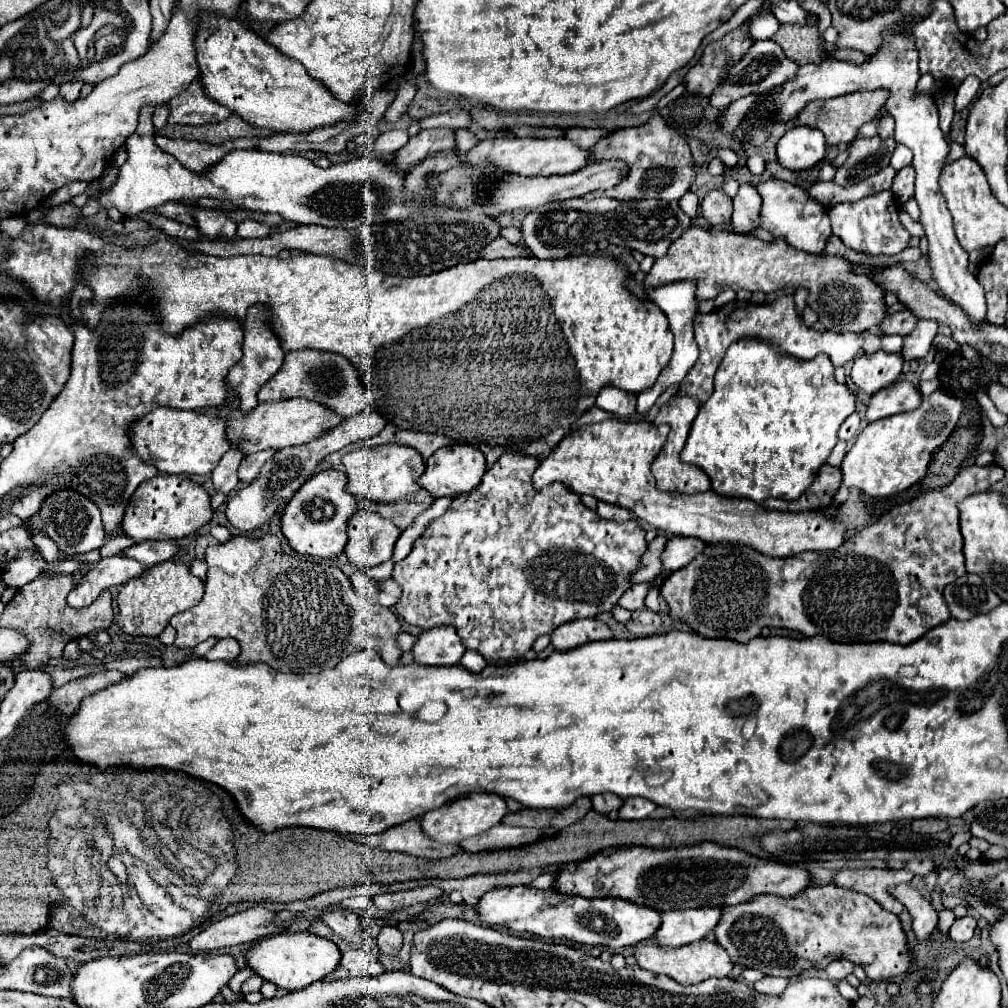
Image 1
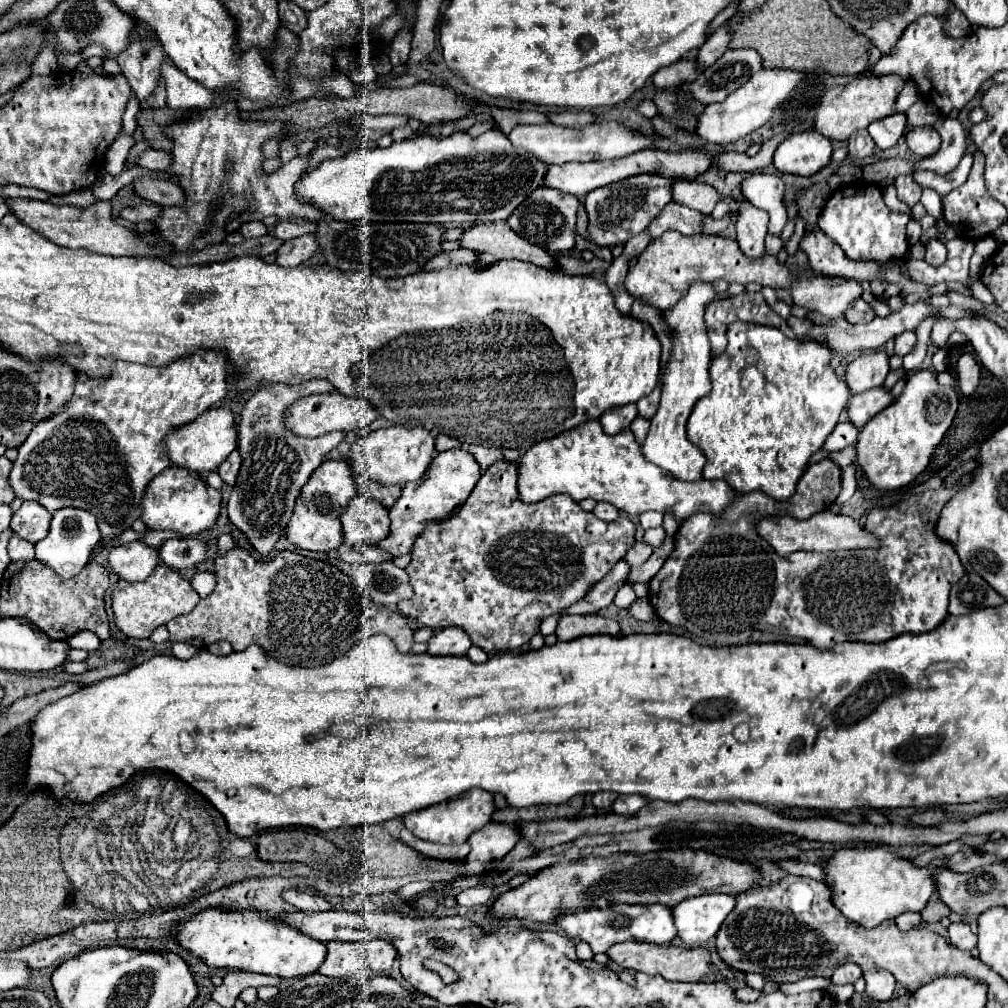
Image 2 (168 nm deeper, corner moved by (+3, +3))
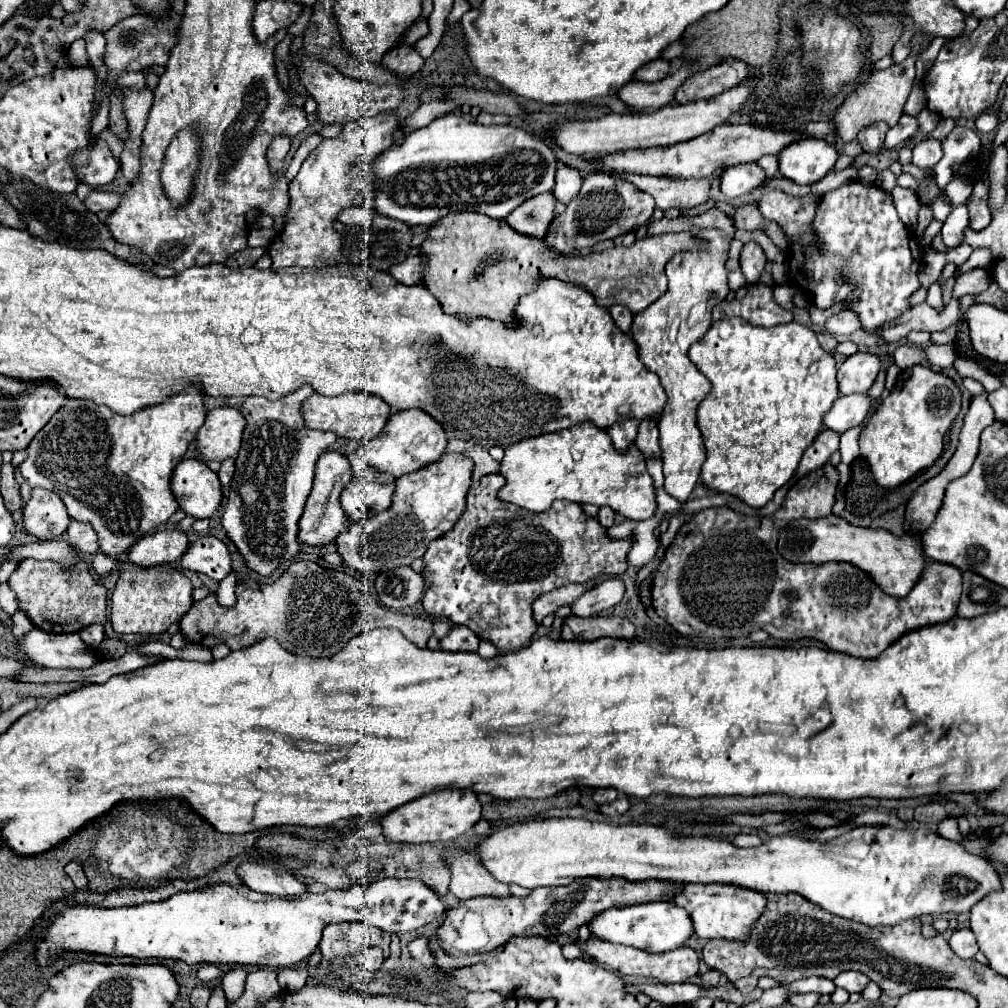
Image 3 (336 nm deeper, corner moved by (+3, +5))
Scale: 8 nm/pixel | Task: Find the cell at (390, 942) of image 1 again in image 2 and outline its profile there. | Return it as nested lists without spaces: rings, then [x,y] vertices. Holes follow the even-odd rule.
[[[372,940],[366,944],[366,966],[374,972],[386,972],[390,970],[392,962],[396,958],[394,946],[386,940]]]

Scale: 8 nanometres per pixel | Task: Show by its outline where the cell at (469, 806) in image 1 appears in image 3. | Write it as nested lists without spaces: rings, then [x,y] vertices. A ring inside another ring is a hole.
[[[448,788],[446,792],[432,792],[432,796],[420,796],[402,808],[394,808],[382,816],[382,834],[392,842],[450,842],[462,834],[468,834],[472,826],[480,820],[480,802],[474,792],[470,790],[456,790]]]

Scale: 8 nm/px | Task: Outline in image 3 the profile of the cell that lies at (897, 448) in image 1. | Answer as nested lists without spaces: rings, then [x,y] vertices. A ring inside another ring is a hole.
[[[920,364],[902,370],[894,392],[890,392],[882,400],[882,404],[878,406],[878,410],[874,412],[872,420],[868,422],[868,426],[860,436],[860,452],[868,460],[876,483],[882,487],[894,489],[904,484],[908,478],[912,478],[916,472],[930,468],[942,454],[944,436],[952,426],[954,418],[958,416],[960,408],[962,408],[962,392],[954,384],[954,380],[948,378],[946,374],[934,372],[928,366],[920,366]]]

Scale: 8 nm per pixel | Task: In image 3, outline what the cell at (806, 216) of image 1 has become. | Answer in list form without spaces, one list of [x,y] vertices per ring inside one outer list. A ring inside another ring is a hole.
[[[754,162],[750,164],[734,164],[726,166],[720,172],[720,190],[728,198],[736,198],[742,194],[748,194],[750,190],[762,186],[766,180],[762,168],[758,168]]]

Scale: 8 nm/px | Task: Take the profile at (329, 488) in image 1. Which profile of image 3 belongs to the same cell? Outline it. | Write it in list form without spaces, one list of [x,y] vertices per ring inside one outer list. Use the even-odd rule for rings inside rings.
[[[322,452],[320,460],[314,468],[314,486],[312,486],[312,492],[306,500],[306,508],[304,508],[304,514],[302,514],[300,524],[298,524],[300,526],[300,532],[298,532],[300,542],[312,544],[312,546],[334,544],[338,532],[342,532],[348,524],[348,516],[340,506],[340,492],[350,478],[352,478],[352,470],[350,470],[350,464],[348,464],[344,454]]]

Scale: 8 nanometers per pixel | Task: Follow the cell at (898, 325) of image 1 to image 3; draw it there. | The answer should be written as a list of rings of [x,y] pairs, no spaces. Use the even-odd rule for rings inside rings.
[[[848,310],[828,318],[828,322],[826,322],[826,332],[830,332],[830,334],[852,334],[856,330],[860,330],[858,316]]]

